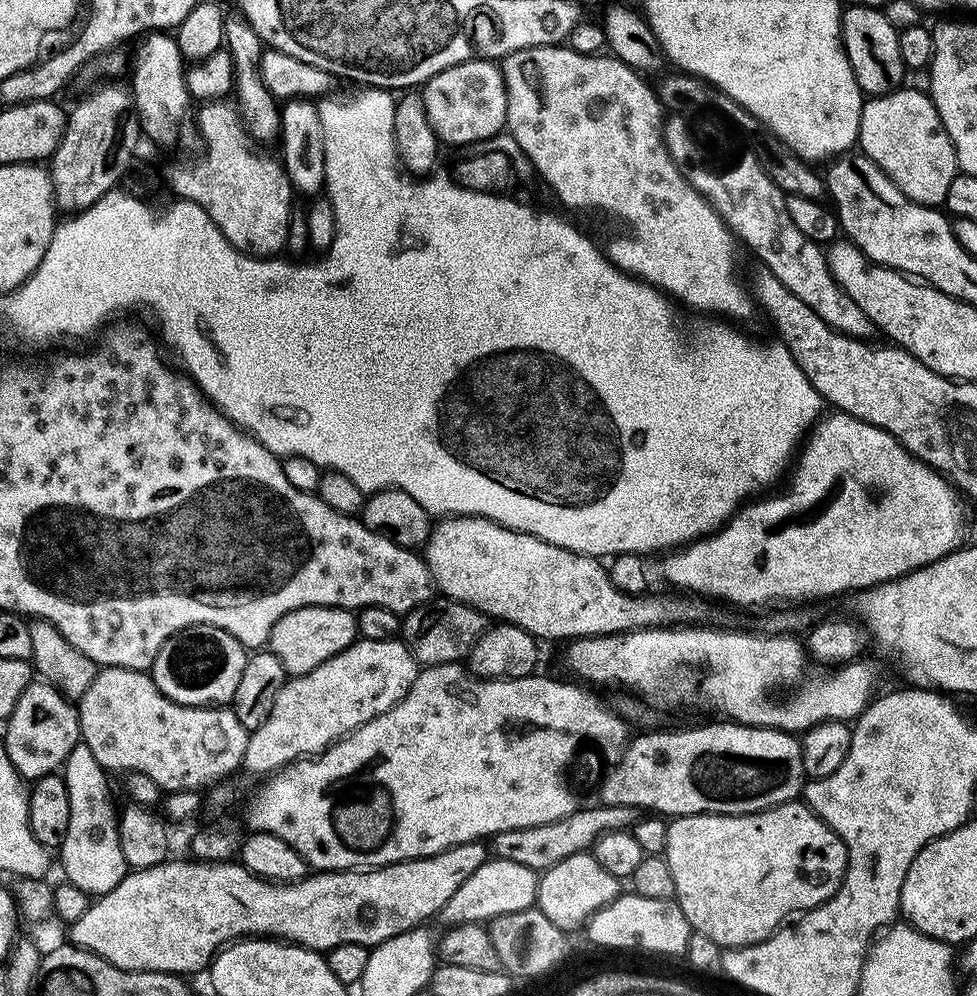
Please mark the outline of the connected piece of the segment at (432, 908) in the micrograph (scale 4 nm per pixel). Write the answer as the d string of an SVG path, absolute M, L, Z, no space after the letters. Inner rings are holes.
M473 842L470 844L455 844L452 848L447 848L444 852L439 852L433 856L420 856L416 860L403 860L397 864L388 864L385 868L370 868L367 870L345 870L343 872L330 872L327 870L316 870L293 883L277 883L274 880L264 879L256 875L240 862L201 862L195 858L188 860L165 859L162 864L155 864L149 868L138 868L129 871L126 876L108 893L93 899L89 903L86 914L78 918L78 922L70 925L71 943L78 948L85 948L118 966L122 970L131 972L175 972L177 974L189 974L188 972L200 972L211 965L215 955L221 948L231 945L241 938L279 938L284 942L291 942L300 945L301 948L311 948L313 950L331 950L343 944L362 944L365 946L375 946L387 939L394 938L404 931L412 928L419 928L432 915L440 914L447 902L453 897L462 882L470 877L470 874L478 870L480 866L489 859L490 852L483 843Z

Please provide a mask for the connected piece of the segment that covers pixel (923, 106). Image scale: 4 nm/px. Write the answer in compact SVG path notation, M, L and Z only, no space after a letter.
M908 87L865 99L858 148L913 202L940 206L947 201L950 182L958 175L956 151L942 126L938 110L932 105L931 95Z

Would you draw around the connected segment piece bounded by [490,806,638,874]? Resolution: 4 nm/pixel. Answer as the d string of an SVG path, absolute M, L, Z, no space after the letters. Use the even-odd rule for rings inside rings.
M595 806L596 808L579 807L577 812L566 818L558 818L558 822L546 822L542 826L526 826L505 832L497 832L490 840L490 852L495 859L516 862L529 867L537 874L550 870L550 866L558 866L579 852L587 852L604 832L613 832L619 828L631 829L638 819L635 808L626 806Z

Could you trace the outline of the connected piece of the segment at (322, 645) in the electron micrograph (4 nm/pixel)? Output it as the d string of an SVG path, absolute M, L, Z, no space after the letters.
M310 606L290 610L274 622L271 634L268 635L267 647L282 662L285 673L301 676L326 662L334 654L346 650L358 638L356 616L346 608L327 608Z

